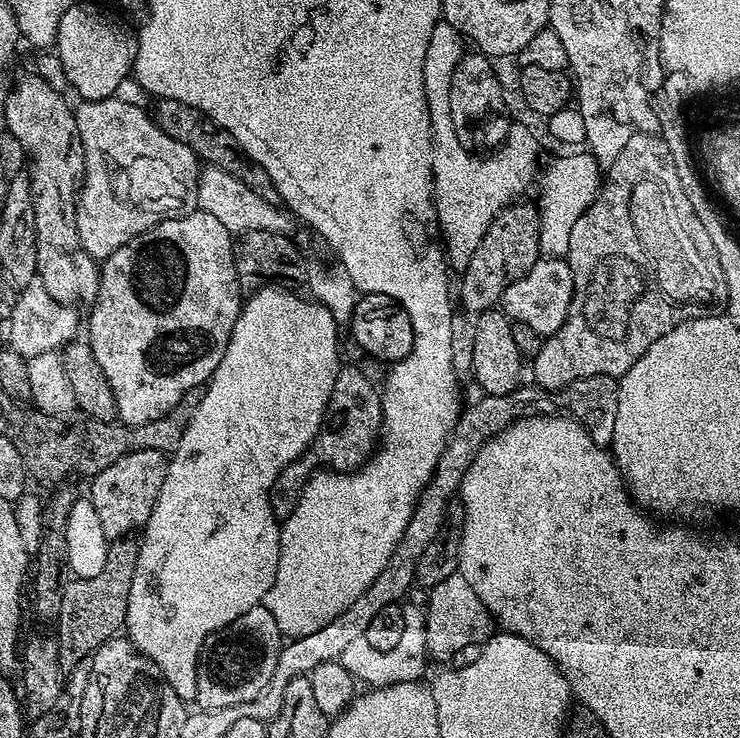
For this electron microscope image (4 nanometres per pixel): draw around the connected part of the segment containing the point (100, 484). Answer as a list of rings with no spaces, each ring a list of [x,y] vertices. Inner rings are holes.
[[[138,450],[118,458],[118,462],[110,462],[106,470],[91,477],[90,499],[98,510],[98,519],[102,522],[102,530],[108,541],[125,539],[135,528],[136,531],[143,529],[154,510],[154,502],[158,502],[168,462],[169,457],[158,450]]]

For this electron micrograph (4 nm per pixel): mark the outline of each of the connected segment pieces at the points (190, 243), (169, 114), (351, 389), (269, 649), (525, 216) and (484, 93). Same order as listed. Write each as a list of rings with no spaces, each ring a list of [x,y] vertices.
[[[199,210],[179,216],[173,220],[161,220],[155,224],[150,230],[146,230],[142,234],[138,234],[130,242],[126,242],[126,246],[122,246],[118,250],[114,250],[114,254],[110,254],[107,260],[103,261],[100,268],[100,289],[96,295],[94,303],[91,305],[88,320],[86,316],[86,339],[90,347],[94,350],[94,358],[98,358],[98,366],[102,366],[102,374],[106,374],[106,382],[110,382],[110,390],[114,390],[114,402],[116,403],[116,414],[121,424],[145,424],[146,422],[154,422],[154,418],[162,418],[162,414],[166,414],[170,410],[174,410],[174,406],[178,406],[178,402],[182,402],[182,398],[188,392],[196,392],[201,386],[207,385],[208,380],[214,374],[214,370],[218,370],[218,362],[222,362],[222,358],[226,354],[226,346],[230,342],[230,334],[234,330],[234,322],[240,316],[242,307],[242,289],[240,280],[236,277],[236,259],[232,253],[234,243],[233,233],[226,230],[226,226],[222,226],[222,222],[218,222],[218,218],[214,218],[214,214],[206,214]]]
[[[160,98],[155,103],[154,119],[156,124],[163,132],[170,134],[170,138],[178,138],[178,142],[190,146],[190,150],[194,150],[196,157],[205,165],[218,170],[226,170],[226,174],[234,174],[234,178],[238,178],[246,186],[250,186],[250,190],[254,190],[254,194],[258,194],[263,200],[271,204],[277,203],[276,188],[270,182],[266,170],[255,164],[253,160],[249,160],[240,151],[234,134],[230,134],[224,128],[219,128],[209,116],[204,116],[194,106],[186,106],[186,102],[181,100]]]
[[[341,367],[338,378],[334,382],[334,390],[330,394],[328,411],[324,414],[324,422],[320,425],[320,433],[312,439],[312,447],[304,455],[298,457],[290,466],[286,466],[278,474],[274,486],[270,490],[272,513],[278,518],[289,516],[298,506],[300,493],[304,491],[304,483],[317,470],[333,472],[355,472],[361,464],[365,464],[378,444],[380,434],[380,398],[381,393],[368,381],[368,376],[360,368]]]
[[[263,603],[255,604],[246,614],[234,618],[234,622],[227,624],[225,628],[212,632],[204,639],[200,647],[200,661],[196,663],[196,691],[195,703],[201,709],[221,708],[222,706],[238,706],[238,702],[250,702],[266,690],[270,678],[274,678],[274,666],[278,666],[278,658],[282,647],[282,637],[278,630],[278,622],[274,622],[274,614],[265,608]]]
[[[513,202],[506,208],[500,209],[500,212],[494,218],[494,222],[490,222],[490,226],[486,230],[486,234],[482,238],[482,242],[478,242],[478,246],[474,250],[474,254],[470,258],[468,265],[462,270],[464,276],[460,280],[460,300],[458,296],[458,304],[460,304],[465,313],[479,314],[495,309],[499,305],[502,294],[506,290],[506,286],[510,286],[518,278],[522,278],[525,274],[536,265],[536,261],[541,259],[540,251],[540,214],[535,207],[532,208],[525,202]]]
[[[468,50],[465,51],[464,57],[454,66],[454,74],[450,78],[450,118],[454,122],[454,134],[458,134],[458,142],[462,142],[465,148],[469,150],[495,150],[508,139],[510,123],[508,124],[507,118],[504,117],[504,92],[500,89],[499,78],[492,73],[492,64],[493,61],[485,56],[483,52],[479,50]]]

